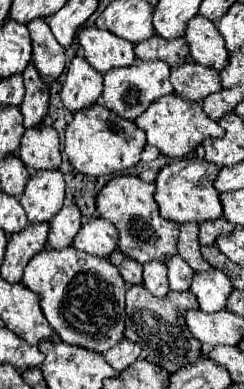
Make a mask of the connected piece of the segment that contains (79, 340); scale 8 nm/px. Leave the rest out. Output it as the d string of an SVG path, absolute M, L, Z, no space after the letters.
M48 247L26 265L22 285L40 295L42 311L64 343L104 355L124 339L126 283L108 259L102 261L100 257L90 257L74 247L62 251Z

